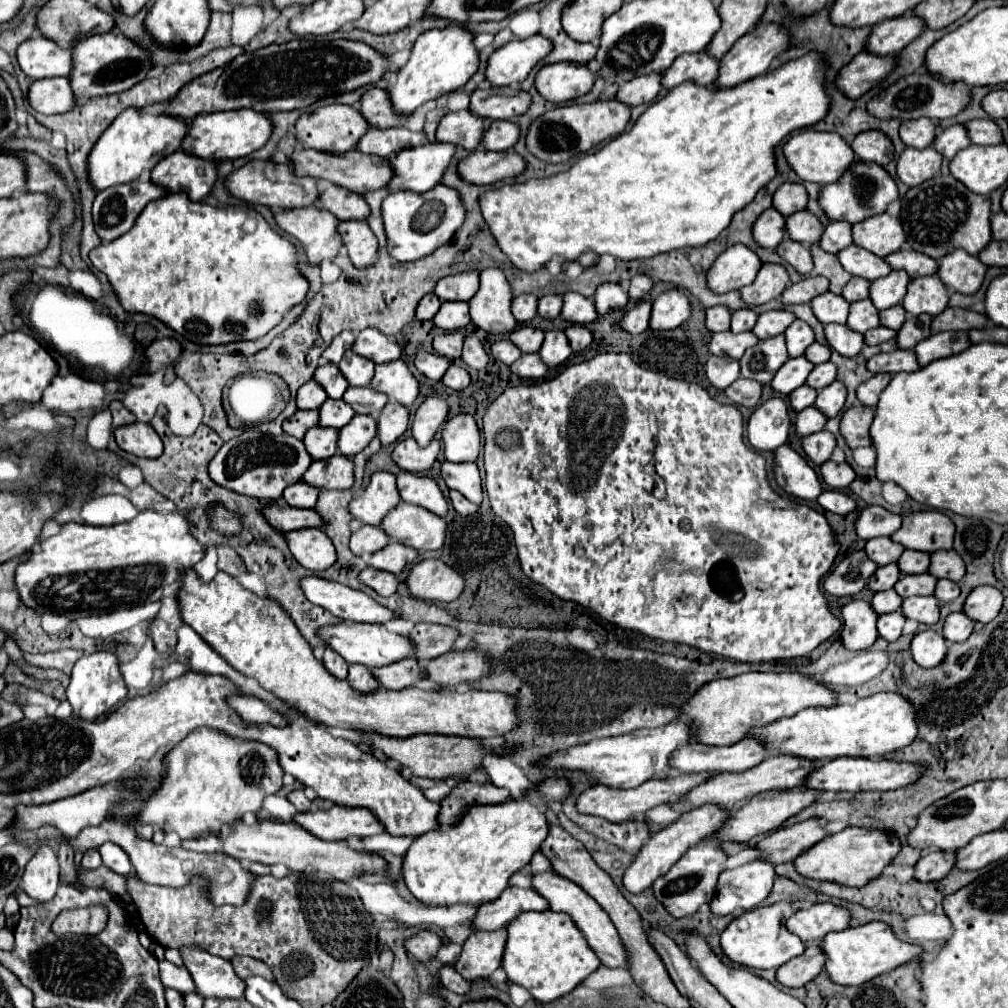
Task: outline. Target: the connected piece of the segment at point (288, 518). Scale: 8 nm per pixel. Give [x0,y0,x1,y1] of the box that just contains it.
[265,505,327,533]

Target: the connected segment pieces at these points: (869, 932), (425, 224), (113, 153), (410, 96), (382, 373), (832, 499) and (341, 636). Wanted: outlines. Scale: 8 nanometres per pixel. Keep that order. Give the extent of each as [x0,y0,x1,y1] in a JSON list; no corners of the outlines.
[[823,921,923,985],[381,183,467,261],[89,107,189,191],[389,25,479,113],[371,359,419,407],[817,489,857,515],[321,623,415,669]]

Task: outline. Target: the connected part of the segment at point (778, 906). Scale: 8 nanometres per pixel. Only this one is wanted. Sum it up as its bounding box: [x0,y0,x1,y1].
[721,901,805,969]

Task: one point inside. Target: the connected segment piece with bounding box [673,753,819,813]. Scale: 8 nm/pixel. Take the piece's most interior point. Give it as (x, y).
(777, 771)

